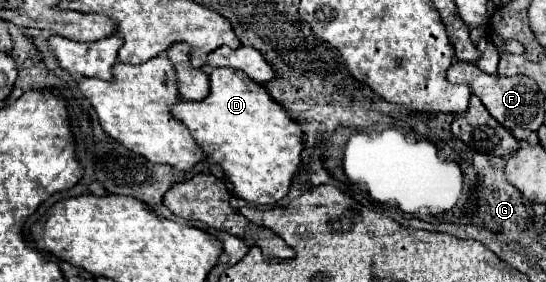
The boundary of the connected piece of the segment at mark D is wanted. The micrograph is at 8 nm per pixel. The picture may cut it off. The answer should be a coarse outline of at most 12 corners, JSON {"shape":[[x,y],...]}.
{"shape":[[237,69],[173,115],[253,205],[287,197],[303,131]]}

